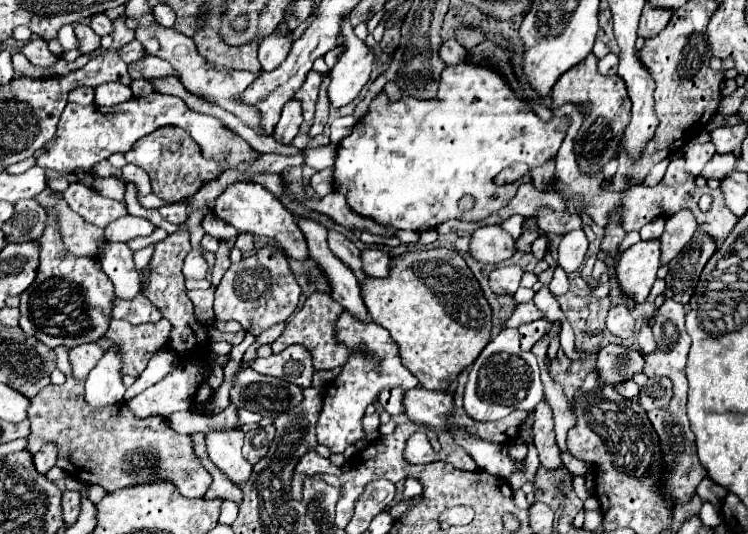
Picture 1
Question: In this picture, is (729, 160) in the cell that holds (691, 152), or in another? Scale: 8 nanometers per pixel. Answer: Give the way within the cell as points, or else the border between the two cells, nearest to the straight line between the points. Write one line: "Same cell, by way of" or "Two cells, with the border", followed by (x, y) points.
Two cells, with the border (701, 175), (701, 172), (704, 170), (704, 167), (706, 166), (706, 163), (717, 152)

